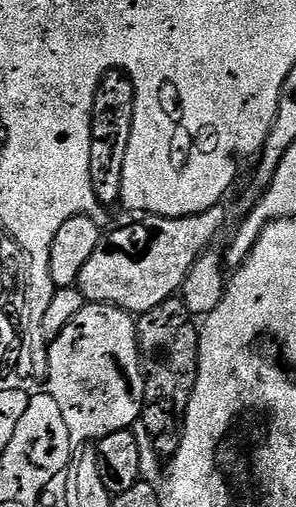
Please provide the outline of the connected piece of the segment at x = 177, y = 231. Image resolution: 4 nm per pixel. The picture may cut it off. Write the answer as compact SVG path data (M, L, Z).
M225 207L209 208L200 214L192 214L191 216L151 216L147 215L139 224L126 224L123 228L114 228L111 232L107 231L103 235L102 241L96 246L96 250L92 250L92 258L88 258L88 262L84 262L84 270L80 270L80 278L77 287L82 292L82 296L87 302L92 304L111 304L117 308L123 308L124 311L131 314L141 314L152 310L152 306L160 306L160 302L171 299L181 289L182 284L188 278L188 274L192 270L192 266L202 257L202 253L211 247L210 244L218 236L218 231L226 224Z

